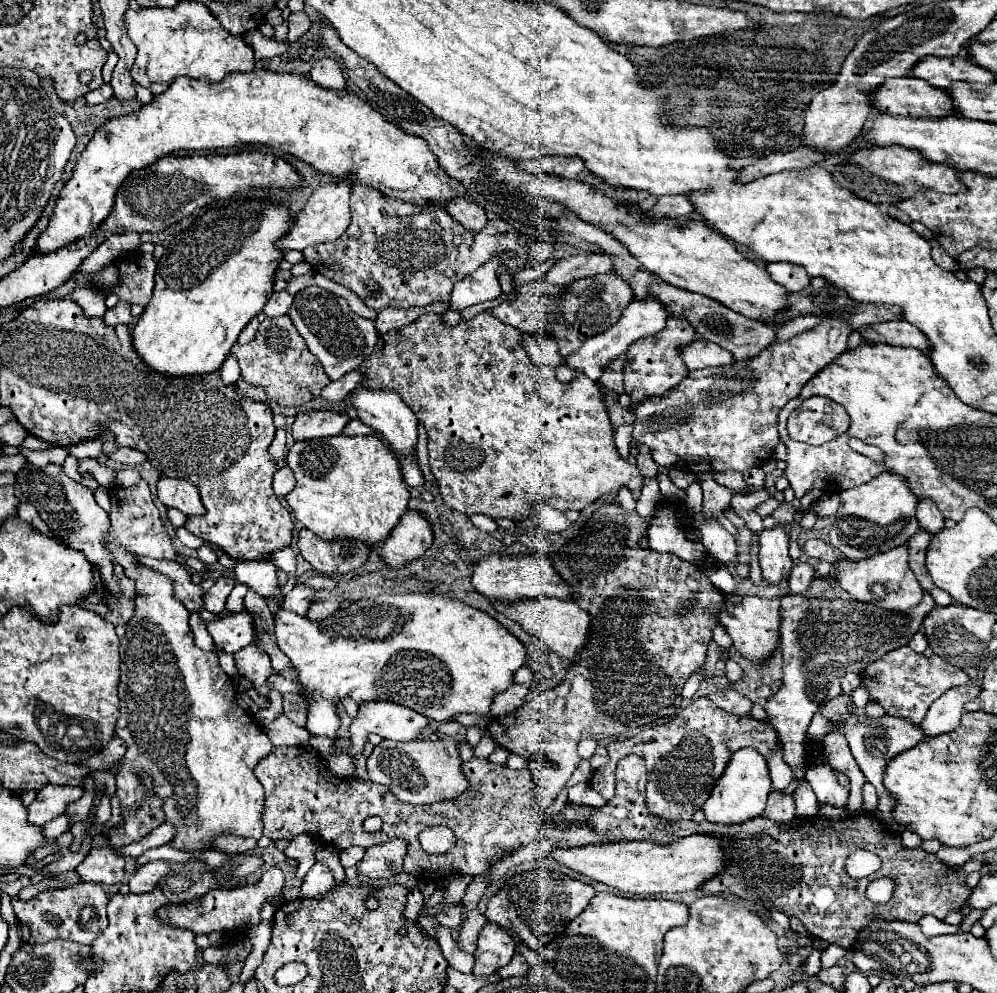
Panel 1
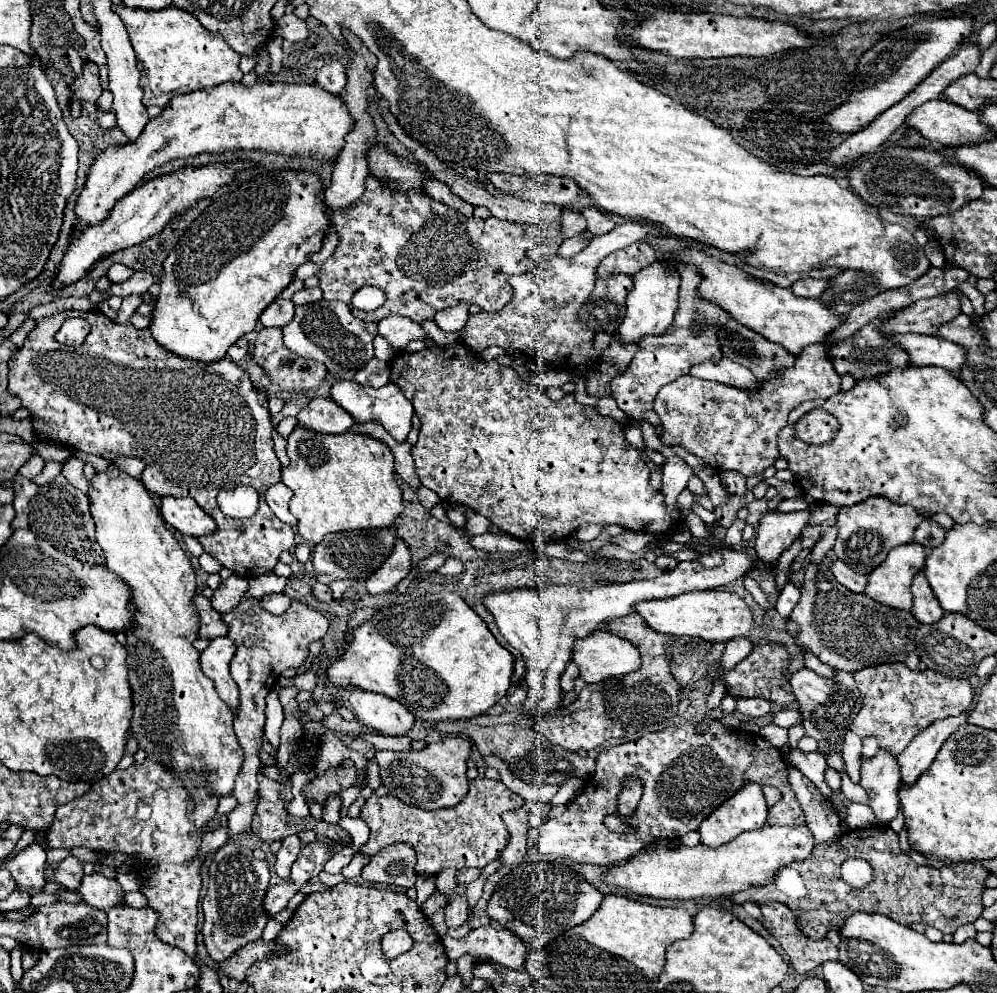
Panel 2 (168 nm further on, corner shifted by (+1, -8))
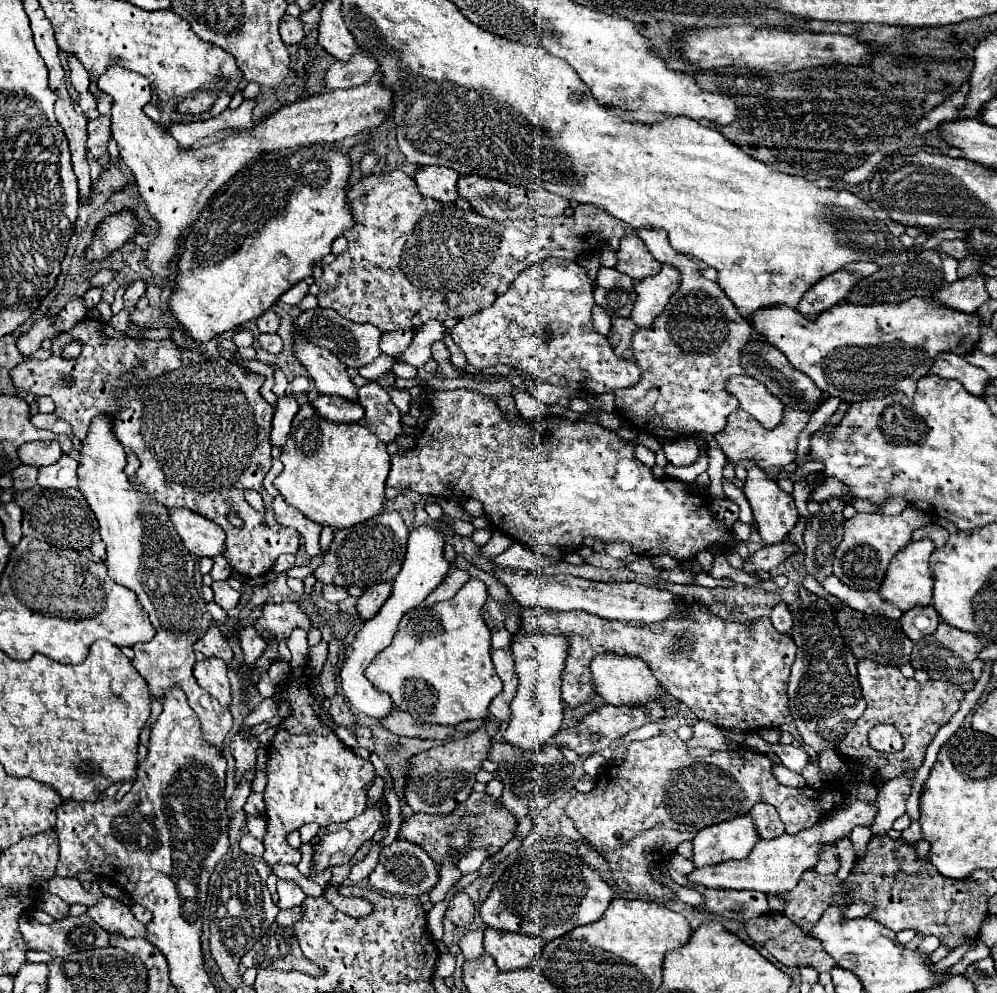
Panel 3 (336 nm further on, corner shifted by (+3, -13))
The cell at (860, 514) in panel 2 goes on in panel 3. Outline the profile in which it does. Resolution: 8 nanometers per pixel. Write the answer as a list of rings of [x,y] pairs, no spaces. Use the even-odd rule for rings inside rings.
[[[909,506],[899,516],[881,514],[857,514],[845,522],[843,542],[835,550],[833,574],[849,588],[857,590],[879,590],[891,558],[911,542],[913,530],[929,524],[931,518],[921,510]]]

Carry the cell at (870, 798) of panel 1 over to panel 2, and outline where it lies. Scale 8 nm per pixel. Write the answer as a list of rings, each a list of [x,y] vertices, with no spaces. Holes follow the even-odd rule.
[[[843,773],[843,785],[841,785],[841,791],[843,791],[843,795],[845,795],[849,801],[869,805],[865,789],[863,789],[859,783],[853,783],[853,781],[851,781],[851,777],[849,777],[849,775],[845,775],[845,773]]]

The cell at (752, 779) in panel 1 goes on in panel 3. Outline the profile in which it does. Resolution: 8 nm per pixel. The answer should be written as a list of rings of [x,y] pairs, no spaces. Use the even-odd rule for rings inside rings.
[[[739,816],[701,830],[693,840],[693,864],[715,866],[727,860],[743,860],[759,840],[751,816]]]

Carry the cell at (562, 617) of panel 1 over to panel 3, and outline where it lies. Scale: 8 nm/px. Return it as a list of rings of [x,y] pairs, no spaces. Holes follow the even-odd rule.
[[[601,654],[593,660],[591,664],[593,670],[593,682],[597,688],[597,694],[603,696],[609,704],[613,706],[645,706],[651,700],[655,702],[671,702],[669,694],[665,692],[663,686],[659,686],[657,678],[653,676],[651,668],[639,660],[639,658],[623,658],[623,656],[615,656],[615,654]]]

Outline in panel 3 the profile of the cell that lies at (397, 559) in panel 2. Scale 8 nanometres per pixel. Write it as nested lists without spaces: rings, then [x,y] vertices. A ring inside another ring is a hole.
[[[383,582],[383,584],[375,584],[369,590],[365,590],[365,594],[357,600],[357,614],[363,620],[369,620],[377,614],[377,610],[385,604],[385,600],[391,594],[391,582]]]

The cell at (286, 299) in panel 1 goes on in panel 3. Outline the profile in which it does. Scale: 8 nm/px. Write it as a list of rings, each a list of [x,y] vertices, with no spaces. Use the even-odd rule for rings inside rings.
[[[267,310],[257,318],[257,328],[259,332],[277,332],[279,328],[279,316],[273,310]]]

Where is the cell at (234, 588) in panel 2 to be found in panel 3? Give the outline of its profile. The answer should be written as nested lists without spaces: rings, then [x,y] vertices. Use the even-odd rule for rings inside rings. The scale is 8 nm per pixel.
[[[213,582],[211,588],[215,594],[215,604],[219,604],[223,610],[231,610],[239,602],[239,592],[233,590],[227,582]]]

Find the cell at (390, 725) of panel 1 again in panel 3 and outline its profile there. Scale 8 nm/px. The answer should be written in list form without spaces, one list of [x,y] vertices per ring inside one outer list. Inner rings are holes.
[[[431,526],[413,528],[411,534],[409,534],[405,562],[401,566],[401,572],[393,580],[389,600],[381,606],[381,610],[371,620],[367,620],[361,626],[361,630],[355,634],[355,640],[349,646],[345,646],[345,662],[343,662],[341,672],[339,672],[343,694],[345,694],[345,698],[351,702],[351,706],[355,710],[359,710],[359,712],[363,712],[363,714],[367,714],[367,716],[371,716],[375,720],[385,718],[393,710],[393,702],[391,702],[389,694],[385,694],[385,692],[371,686],[371,682],[363,676],[363,670],[371,664],[371,660],[377,656],[377,652],[385,650],[391,644],[401,618],[409,610],[419,606],[445,580],[451,564],[445,558],[443,548],[445,548],[445,540],[435,528],[431,528]]]

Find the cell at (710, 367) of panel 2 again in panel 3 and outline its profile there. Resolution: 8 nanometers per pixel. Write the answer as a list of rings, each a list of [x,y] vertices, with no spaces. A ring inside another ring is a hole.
[[[735,376],[727,382],[727,392],[737,396],[739,408],[749,412],[763,428],[773,430],[781,424],[785,406],[759,380],[751,376]]]

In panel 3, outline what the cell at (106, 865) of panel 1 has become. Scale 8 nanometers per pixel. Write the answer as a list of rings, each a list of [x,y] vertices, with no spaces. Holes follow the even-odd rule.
[[[103,896],[95,906],[89,908],[87,912],[99,926],[103,926],[109,934],[119,934],[123,938],[133,938],[133,936],[145,936],[147,926],[141,924],[129,906],[117,902],[115,898]]]

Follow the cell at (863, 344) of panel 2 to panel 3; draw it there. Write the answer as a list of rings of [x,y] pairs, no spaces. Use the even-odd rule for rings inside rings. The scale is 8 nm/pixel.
[[[911,298],[899,304],[837,304],[831,310],[819,314],[815,322],[809,322],[801,316],[801,312],[789,306],[771,306],[757,310],[753,316],[753,328],[761,332],[775,348],[779,348],[787,360],[807,374],[827,396],[837,396],[843,402],[863,402],[869,398],[885,398],[891,392],[913,394],[917,388],[917,380],[929,374],[937,354],[953,352],[957,356],[969,354],[975,350],[979,342],[979,316],[977,314],[961,314],[959,310],[949,310],[949,306],[941,306],[941,302],[933,302],[933,298]]]

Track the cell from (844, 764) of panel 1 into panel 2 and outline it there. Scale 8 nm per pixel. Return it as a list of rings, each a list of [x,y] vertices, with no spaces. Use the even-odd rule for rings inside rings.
[[[799,669],[791,675],[791,687],[795,693],[795,699],[799,703],[799,709],[803,713],[803,727],[809,737],[817,739],[819,751],[825,755],[827,765],[833,767],[835,771],[843,773],[845,771],[845,761],[841,753],[843,737],[849,731],[849,723],[855,719],[855,715],[861,709],[861,695],[857,691],[857,685],[853,681],[851,673],[837,671],[833,679],[823,679],[811,669]]]

